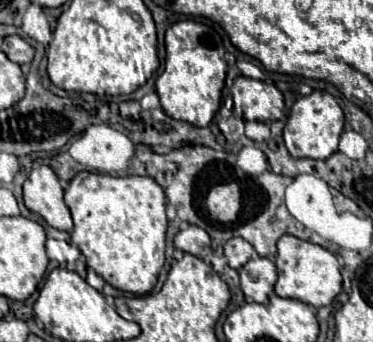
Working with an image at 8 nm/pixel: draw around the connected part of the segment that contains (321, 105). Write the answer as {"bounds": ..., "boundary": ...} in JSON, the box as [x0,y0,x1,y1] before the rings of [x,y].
{"bounds":[284,91,344,159],"boundary":[[[314,91],[308,97],[300,97],[288,115],[284,127],[286,149],[292,157],[308,157],[308,159],[328,159],[338,151],[338,139],[344,129],[344,113],[336,99],[328,91]]]}

